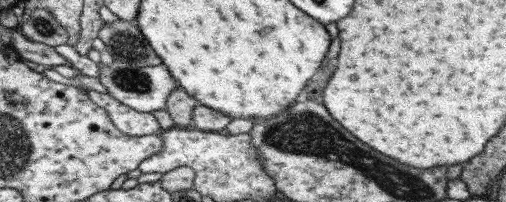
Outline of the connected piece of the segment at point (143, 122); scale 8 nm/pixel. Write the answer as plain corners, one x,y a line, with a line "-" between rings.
87,90
87,96
99,108
103,108
117,130
131,136
156,134
161,131
151,113
137,112
117,102
109,93

